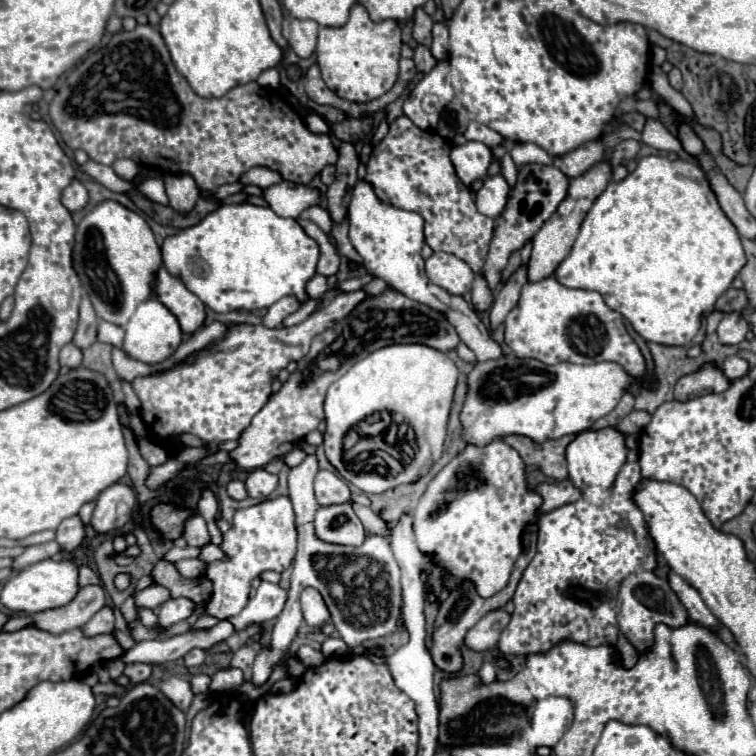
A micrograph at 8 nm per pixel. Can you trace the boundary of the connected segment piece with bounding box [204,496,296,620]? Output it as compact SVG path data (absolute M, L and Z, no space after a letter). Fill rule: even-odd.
M278 496L274 500L236 510L230 530L222 534L220 550L224 552L226 560L210 562L204 572L204 576L212 582L210 596L204 602L204 614L218 620L228 620L242 612L248 604L248 594L254 578L266 570L284 572L292 564L296 554L296 524L290 498Z

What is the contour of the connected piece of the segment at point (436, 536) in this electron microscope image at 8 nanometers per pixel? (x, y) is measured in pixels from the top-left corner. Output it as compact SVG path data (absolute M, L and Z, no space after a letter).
M502 440L492 442L486 446L486 450L474 450L474 446L466 446L462 454L458 454L430 480L426 494L420 498L414 510L416 544L424 554L434 554L432 560L452 572L456 584L462 582L462 578L470 578L474 586L478 586L478 594L482 594L482 598L490 598L498 594L502 586L506 586L510 570L522 552L522 526L534 522L540 502L542 498L526 486L524 462L518 458L514 448Z

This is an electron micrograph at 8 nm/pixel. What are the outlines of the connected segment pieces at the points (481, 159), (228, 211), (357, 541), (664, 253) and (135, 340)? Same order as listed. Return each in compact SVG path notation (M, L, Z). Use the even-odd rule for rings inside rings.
M467 140L462 146L454 146L450 152L450 160L456 168L458 178L470 186L476 180L484 180L488 166L492 164L492 152L486 144L478 140Z
M222 204L200 224L168 236L162 244L162 266L166 266L170 274L178 276L192 294L196 294L216 313L262 310L284 296L294 296L298 302L304 304L310 298L306 292L306 282L314 276L316 262L318 244L302 230L298 220L282 218L272 208L262 208L254 204Z
M334 504L318 508L314 518L314 528L316 536L330 544L360 546L366 538L364 526L360 524L350 504Z
M646 156L638 162L636 170L630 172L624 180L620 180L618 184L616 182L610 182L606 186L606 190L596 198L594 206L590 208L590 212L586 214L584 222L582 222L582 228L580 228L580 234L572 246L572 252L568 254L568 258L558 266L558 270L554 272L556 280L568 288L582 288L582 290L594 290L594 292L600 292L604 296L604 302L620 312L632 326L634 330L646 338L648 342L656 342L656 344L670 344L670 346L684 346L688 344L696 332L700 330L700 322L702 322L702 316L704 314L710 314L716 300L730 288L732 280L736 278L736 274L742 270L742 266L746 264L746 254L742 250L742 244L740 244L740 236L734 228L734 224L726 218L726 214L722 212L718 200L716 200L716 194L712 192L710 188L710 182L708 182L708 176L700 170L700 166L692 164L692 162L686 162L686 160L668 160L664 156Z
M158 300L142 302L126 324L124 352L134 360L140 360L140 362L146 362L146 364L162 362L176 352L180 342L182 342L182 330L180 330L176 316Z

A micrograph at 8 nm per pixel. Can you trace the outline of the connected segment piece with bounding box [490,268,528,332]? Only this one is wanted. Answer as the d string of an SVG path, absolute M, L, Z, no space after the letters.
M518 268L514 272L514 276L508 280L508 284L502 286L502 290L498 292L498 296L494 298L494 304L490 308L490 330L494 332L506 318L506 314L518 304L520 298L520 290L522 286L528 282L526 278L526 268Z

